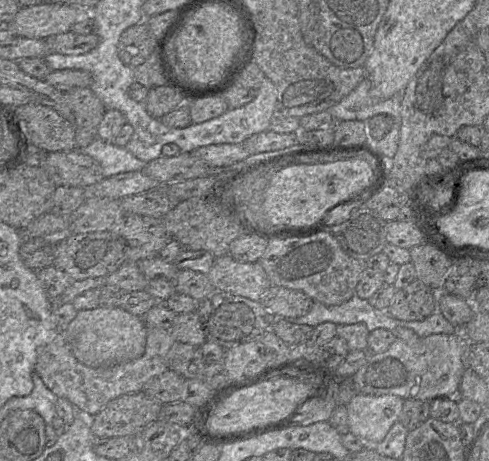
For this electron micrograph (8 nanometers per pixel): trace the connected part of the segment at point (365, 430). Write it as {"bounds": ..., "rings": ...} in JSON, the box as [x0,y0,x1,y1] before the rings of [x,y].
{"bounds":[346,394,404,445],"rings":[[[356,394],[346,404],[349,432],[362,439],[366,445],[378,444],[385,438],[391,427],[399,421],[403,404],[404,399],[396,395]]]}

